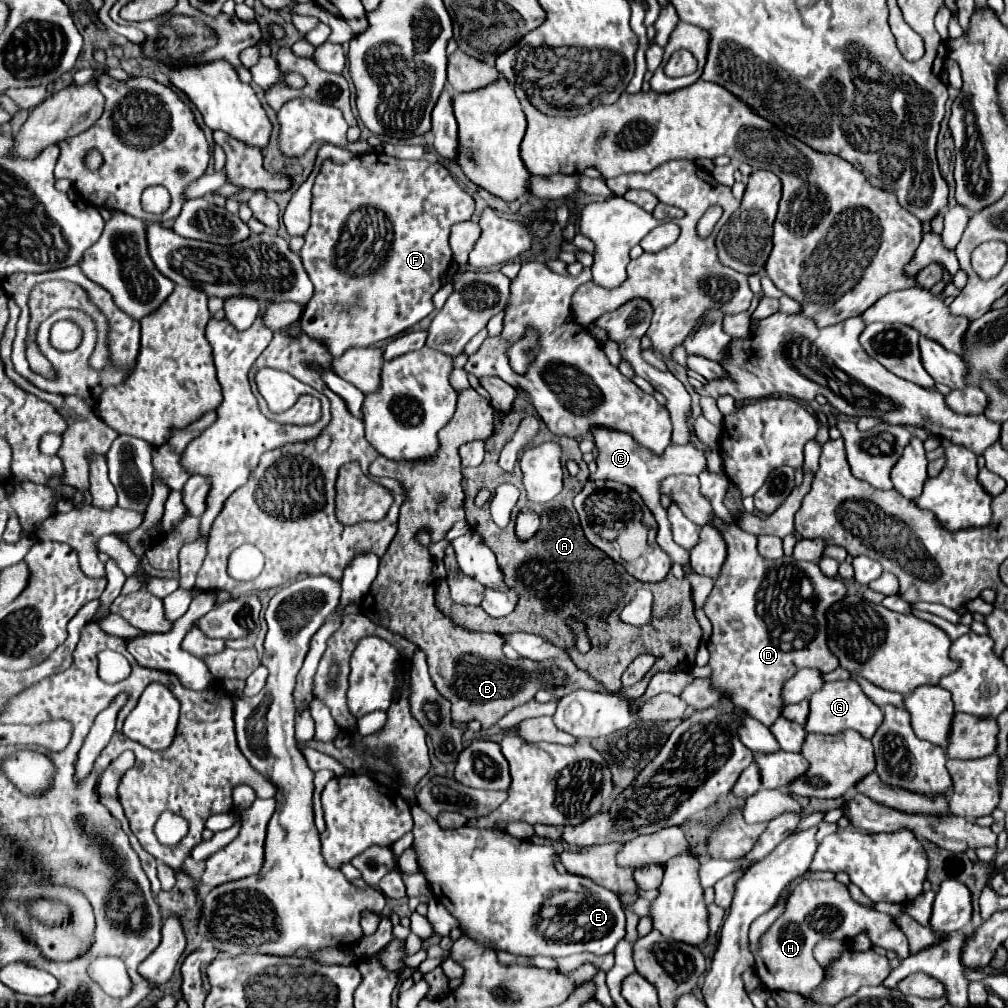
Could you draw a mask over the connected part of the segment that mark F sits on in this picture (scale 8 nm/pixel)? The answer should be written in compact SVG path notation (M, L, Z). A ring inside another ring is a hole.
M370 152L370 154L364 154L362 158L352 158L346 164L334 164L334 162L328 164L326 162L322 166L316 182L314 182L314 188L312 188L312 224L310 224L308 232L304 234L306 242L304 242L302 252L300 252L304 268L314 284L314 296L302 312L302 330L308 336L312 336L314 340L324 342L332 356L342 356L352 346L374 346L376 342L392 338L392 336L408 330L410 326L414 326L422 318L426 318L434 310L432 296L440 288L440 274L452 264L452 250L448 244L450 228L456 222L468 220L472 216L472 212L474 212L472 196L468 192L464 192L458 186L458 182L450 176L450 172L436 160L428 160L428 158L424 158L424 160L396 160L392 156Z

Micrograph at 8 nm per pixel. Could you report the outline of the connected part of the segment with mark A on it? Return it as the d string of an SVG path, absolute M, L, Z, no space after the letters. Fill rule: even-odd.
M520 390L520 394L518 394L518 398L516 398L512 408L514 410L504 416L502 430L492 434L486 440L486 458L484 458L484 462L478 468L464 468L464 472L462 472L464 474L464 484L466 484L466 520L468 520L470 528L484 540L484 544L496 554L498 566L504 572L504 580L514 592L516 592L516 586L520 586L518 584L520 576L522 576L522 586L526 586L524 584L526 582L526 574L524 572L536 572L536 608L534 608L534 604L526 602L524 596L520 594L520 602L518 602L516 610L510 616L506 616L506 618L492 618L486 612L482 612L480 606L452 604L448 608L450 620L456 626L462 626L462 628L472 630L472 632L510 634L510 632L524 630L524 632L538 634L544 640L550 640L550 642L554 642L558 646L568 648L572 652L574 662L582 670L588 670L592 676L596 676L610 692L624 690L624 694L630 696L630 698L636 698L638 694L642 694L642 686L646 684L646 680L642 680L630 692L630 686L622 688L620 678L622 678L624 670L632 664L632 660L636 656L644 654L644 652L650 652L650 654L654 654L658 658L654 668L650 670L650 674L656 674L656 672L662 672L662 670L674 670L680 664L686 664L686 668L692 668L694 666L692 658L694 658L694 654L698 650L700 638L702 638L702 628L700 628L696 616L694 616L694 602L692 602L692 592L690 592L688 580L686 578L678 580L674 574L668 574L658 584L642 584L632 574L628 574L622 564L616 564L612 558L608 558L596 546L588 544L588 540L586 540L586 536L584 536L584 532L580 528L578 514L576 514L576 510L572 506L572 498L582 488L582 482L590 476L588 466L582 462L583 455L575 439L557 437L546 433L547 440L550 437L551 441L560 444L563 465L569 459L576 462L580 461L580 478L570 478L564 467L566 484L564 484L564 492L558 496L558 500L550 500L548 504L530 504L530 508L534 508L538 514L542 514L542 530L534 538L530 538L530 544L518 540L510 526L506 530L498 528L494 524L488 508L476 508L474 506L474 496L476 496L476 492L480 488L496 490L500 484L510 482L510 484L516 484L518 489L524 490L524 486L522 486L523 475L519 465L516 465L512 474L504 472L498 466L498 454L504 448L504 444L514 436L514 432L518 430L518 424L520 424L520 420L524 416L532 415L536 418L539 418L539 416L530 402L530 398L522 390ZM558 572L560 572L560 576L556 578ZM638 584L646 586L654 594L652 622L644 624L640 628L624 624L620 620L620 610L630 602L630 598L634 596ZM608 602L614 602L614 604L608 604ZM670 606L680 606L680 616L668 616ZM570 620L576 620L576 622L584 624L584 628L586 628L586 632L590 636L590 644L592 644L592 650L588 654L580 654L578 652L574 632L568 626ZM672 642L678 642L680 646L672 646Z

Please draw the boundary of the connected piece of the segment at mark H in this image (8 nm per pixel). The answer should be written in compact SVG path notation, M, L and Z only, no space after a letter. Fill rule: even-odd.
M836 880L802 882L792 892L784 916L780 916L760 940L760 950L754 956L756 976L760 978L762 986L770 992L784 990L808 996L822 980L822 966L818 966L812 954L816 942L822 938L852 940L860 932L868 932L873 945L896 952L898 960L910 956L908 938L904 936L904 932L900 932L892 916L880 914L872 908L858 904L856 900L852 900L848 888Z

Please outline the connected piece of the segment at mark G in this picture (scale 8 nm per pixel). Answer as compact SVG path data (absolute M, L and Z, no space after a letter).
M844 680L844 682L826 682L822 690L810 696L810 714L804 728L806 732L816 734L836 734L850 728L860 732L864 738L872 738L880 724L882 724L882 710L862 692L858 682Z

